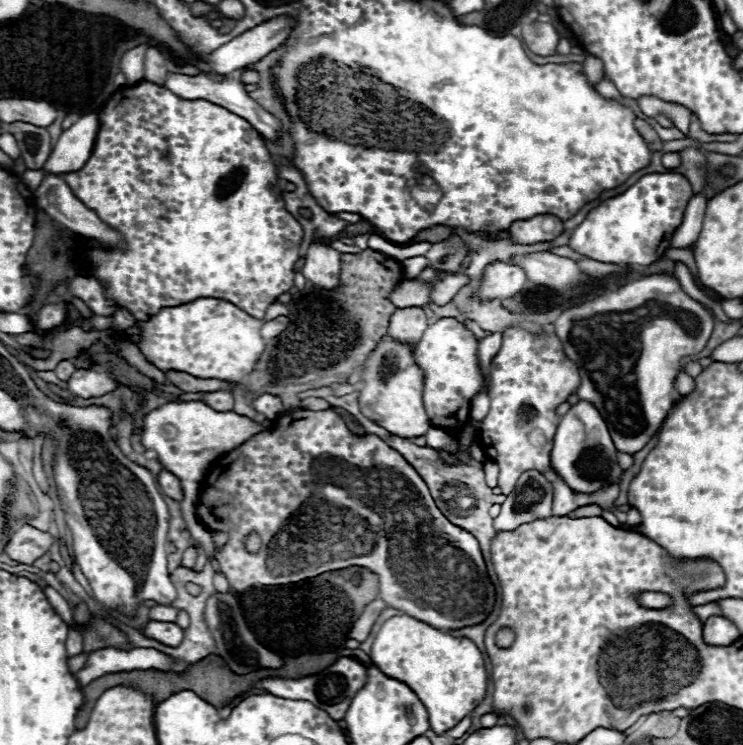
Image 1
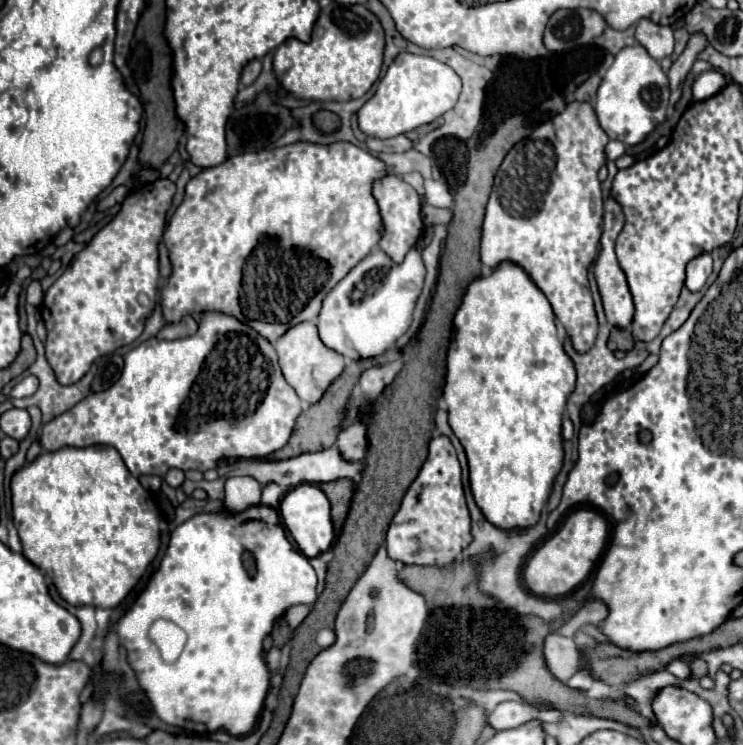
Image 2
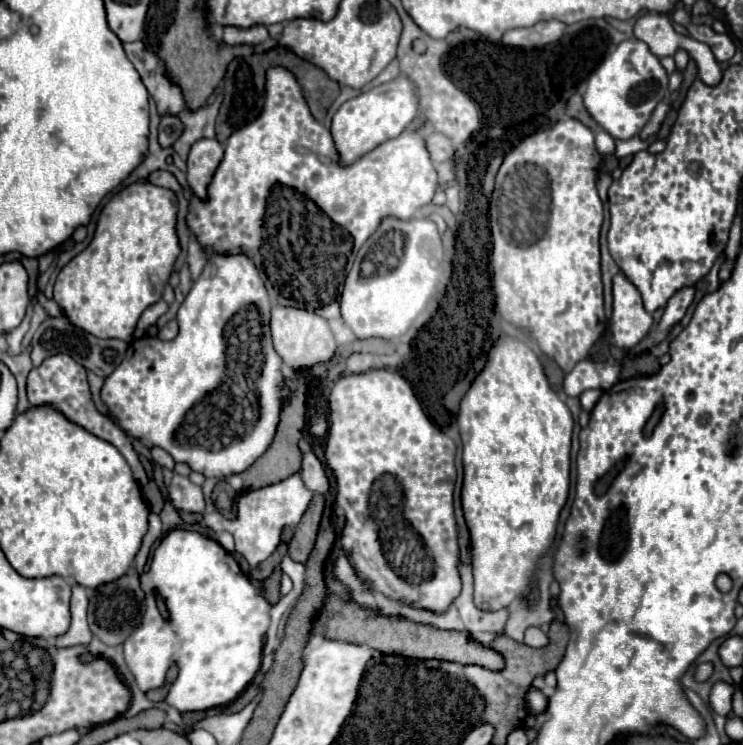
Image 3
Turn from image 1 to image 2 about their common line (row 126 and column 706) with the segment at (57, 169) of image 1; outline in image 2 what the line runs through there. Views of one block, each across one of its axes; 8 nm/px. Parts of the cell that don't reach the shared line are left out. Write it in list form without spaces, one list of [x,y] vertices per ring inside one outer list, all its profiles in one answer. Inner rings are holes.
[[[706,70],[702,72],[702,82],[696,84],[696,88],[692,91],[694,100],[704,100],[710,98],[712,94],[720,92],[726,86],[726,78],[722,72],[718,70]]]

